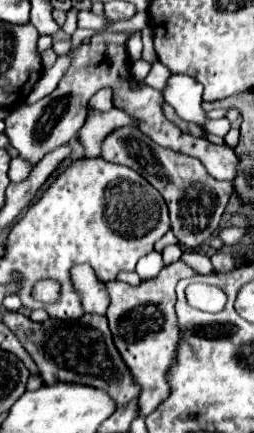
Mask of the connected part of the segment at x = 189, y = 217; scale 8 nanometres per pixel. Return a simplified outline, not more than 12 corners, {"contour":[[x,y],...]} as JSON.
{"contour":[[135,126],[101,156],[161,192],[171,230],[193,250],[217,230],[233,184]]}

